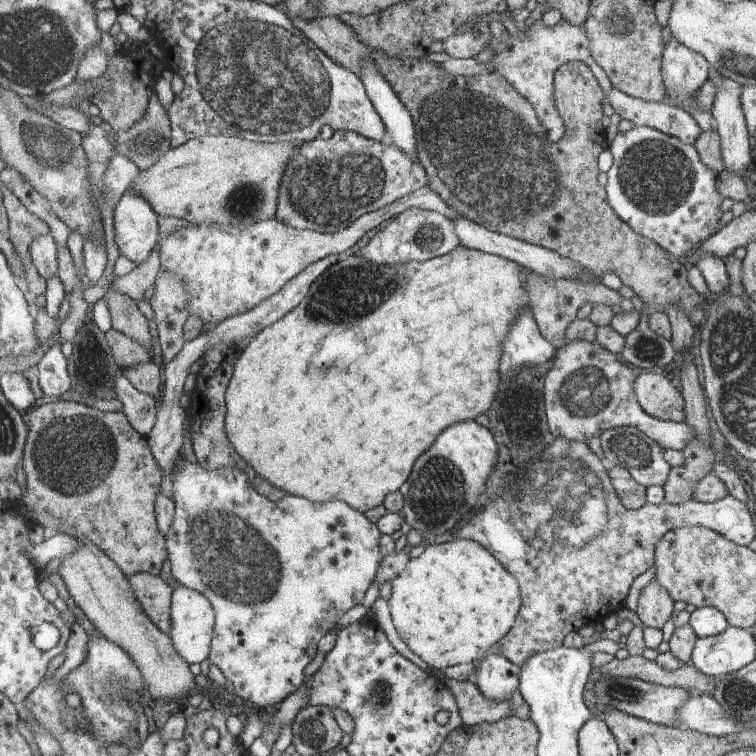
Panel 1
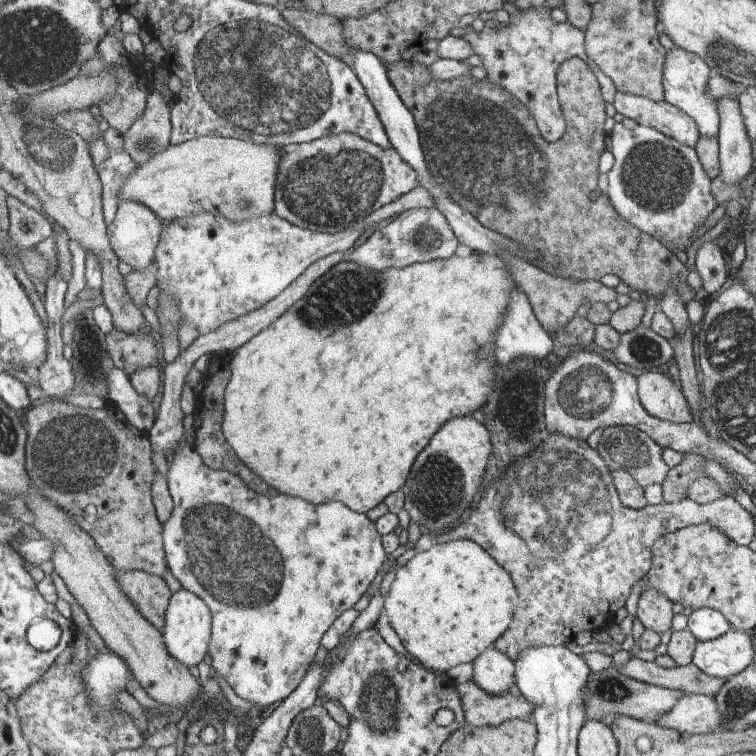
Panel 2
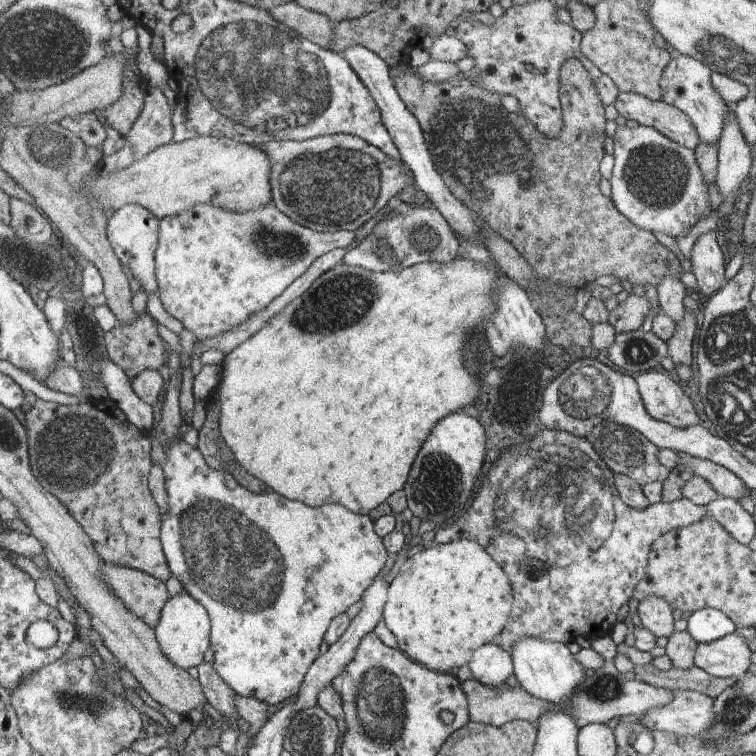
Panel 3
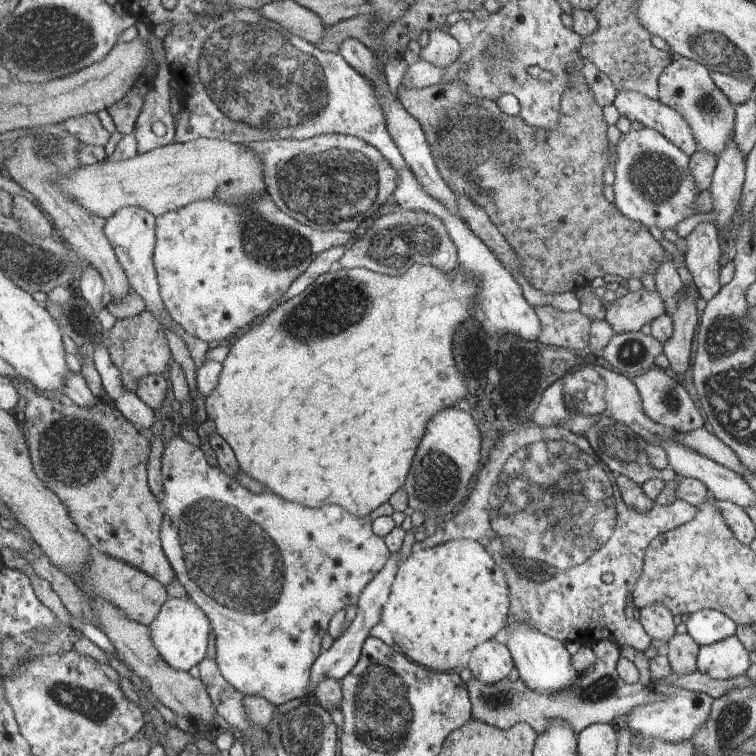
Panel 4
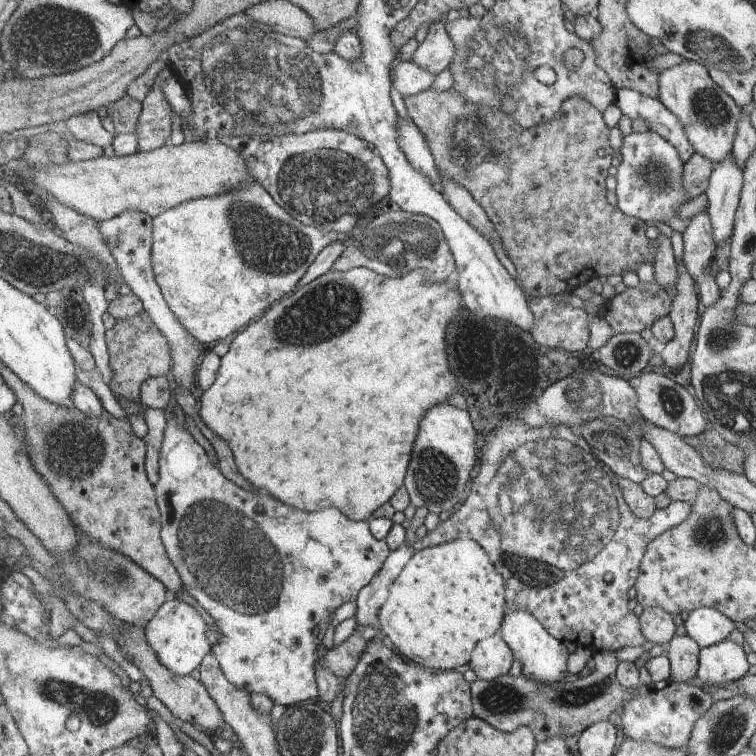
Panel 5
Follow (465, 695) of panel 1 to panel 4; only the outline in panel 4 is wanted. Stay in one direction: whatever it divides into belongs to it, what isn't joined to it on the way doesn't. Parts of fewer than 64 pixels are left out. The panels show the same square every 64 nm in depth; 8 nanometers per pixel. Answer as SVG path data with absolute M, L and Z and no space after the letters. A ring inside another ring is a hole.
M601 640L593 645L599 660L594 671L580 677L577 684L565 688L559 694L539 694L527 688L523 680L511 682L509 678L498 683L487 684L475 677L467 681L467 690L471 695L473 719L479 720L503 730L513 728L515 724L526 721L541 735L555 719L564 719L573 726L575 732L580 733L593 723L620 723L628 714L635 712L635 708L665 700L668 695L654 690L653 685L643 684L640 681L627 684L619 676L617 664L621 657L620 646L613 640Z

